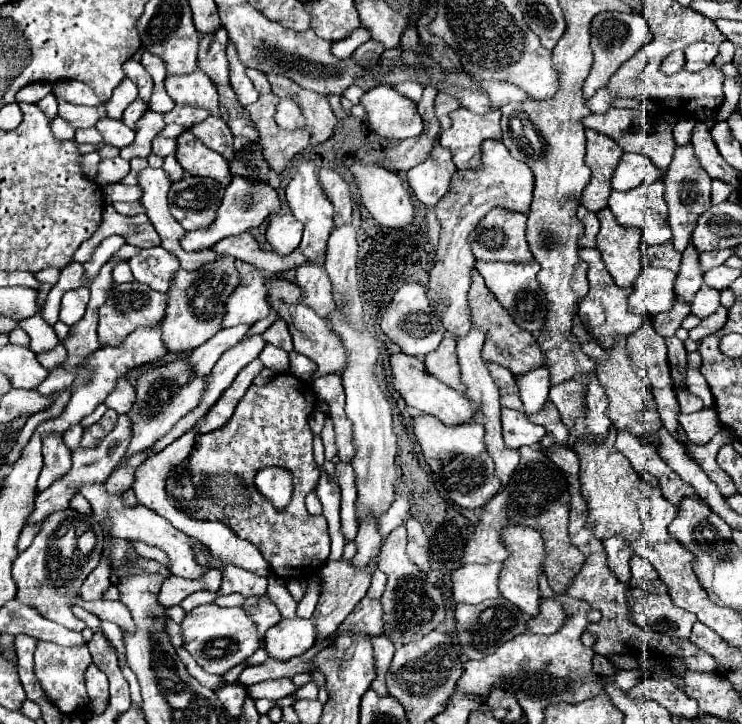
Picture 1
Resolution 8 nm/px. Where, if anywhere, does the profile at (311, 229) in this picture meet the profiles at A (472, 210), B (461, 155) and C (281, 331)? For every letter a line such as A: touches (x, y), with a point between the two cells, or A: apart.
A: apart
B: apart
C: apart

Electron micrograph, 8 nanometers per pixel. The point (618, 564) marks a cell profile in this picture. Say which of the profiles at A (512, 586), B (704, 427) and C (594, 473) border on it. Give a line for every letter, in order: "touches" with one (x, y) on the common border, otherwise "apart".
A: apart
B: apart
C: touches (621, 537)

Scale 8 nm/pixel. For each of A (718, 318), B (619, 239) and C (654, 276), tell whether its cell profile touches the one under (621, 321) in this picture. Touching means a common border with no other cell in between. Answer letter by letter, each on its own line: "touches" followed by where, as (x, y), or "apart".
A: apart
B: touches (609, 272)
C: touches (628, 307)

